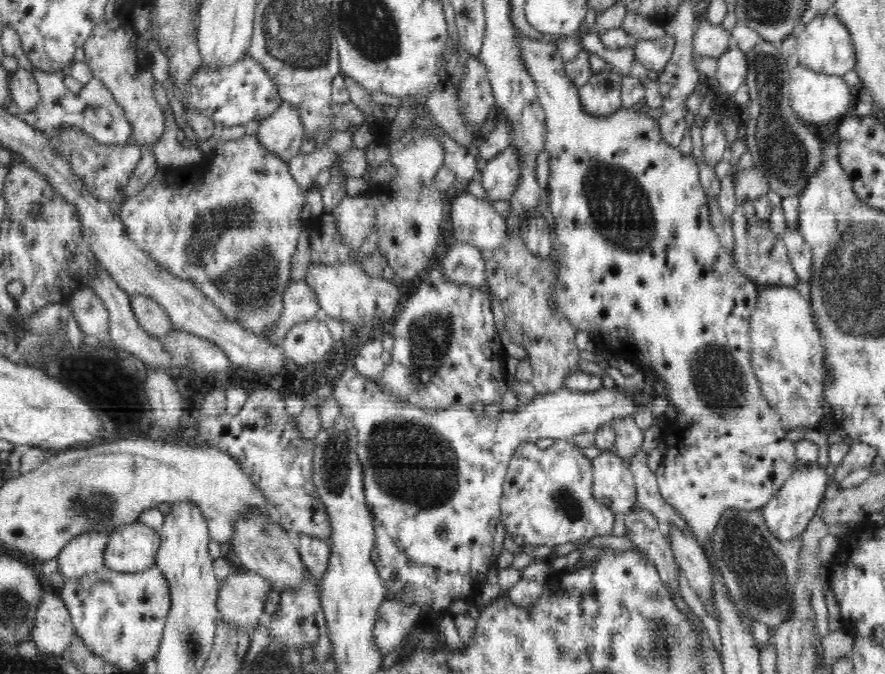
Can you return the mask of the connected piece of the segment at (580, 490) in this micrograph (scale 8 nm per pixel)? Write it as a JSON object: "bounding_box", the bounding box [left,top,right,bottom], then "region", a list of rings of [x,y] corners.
{"bounding_box":[500,439,614,547],"region":[[[556,439],[545,450],[522,442],[507,471],[500,520],[509,534],[522,536],[528,544],[552,547],[611,534],[614,513],[594,498],[592,461],[572,439]]]}

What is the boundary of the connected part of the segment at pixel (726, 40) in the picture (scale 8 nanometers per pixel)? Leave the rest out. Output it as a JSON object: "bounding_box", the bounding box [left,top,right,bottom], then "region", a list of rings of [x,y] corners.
{"bounding_box":[692,22,733,58],"region":[[[704,22],[694,31],[692,47],[694,47],[694,54],[696,56],[718,58],[733,45],[731,34],[722,28],[721,25],[710,25],[708,22]]]}

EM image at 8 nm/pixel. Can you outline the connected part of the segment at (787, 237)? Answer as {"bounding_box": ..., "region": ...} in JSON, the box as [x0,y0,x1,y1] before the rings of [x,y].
{"bounding_box":[783,228,813,282],"region":[[[787,228],[784,233],[783,242],[787,247],[788,258],[793,269],[796,271],[797,278],[809,282],[813,267],[813,251],[807,245],[803,234],[798,228]]]}

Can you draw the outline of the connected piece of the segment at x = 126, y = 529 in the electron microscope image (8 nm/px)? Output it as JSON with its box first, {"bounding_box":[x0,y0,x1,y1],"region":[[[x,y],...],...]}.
{"bounding_box":[105,521,160,573],"region":[[[140,521],[121,526],[108,538],[105,566],[118,573],[138,573],[154,566],[160,533]]]}

